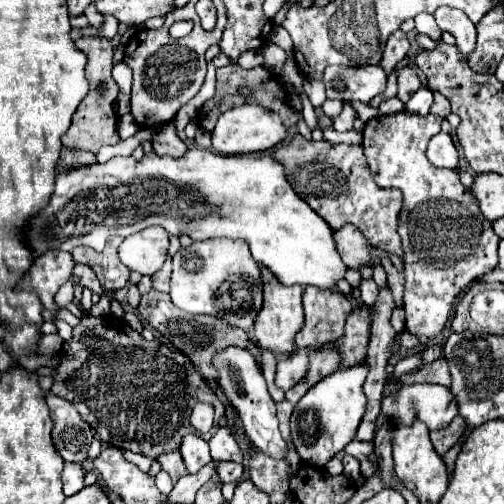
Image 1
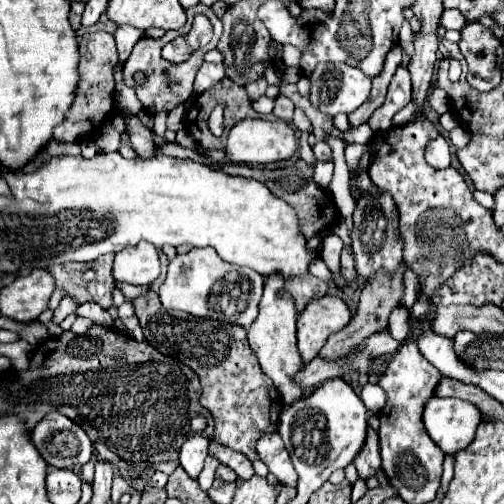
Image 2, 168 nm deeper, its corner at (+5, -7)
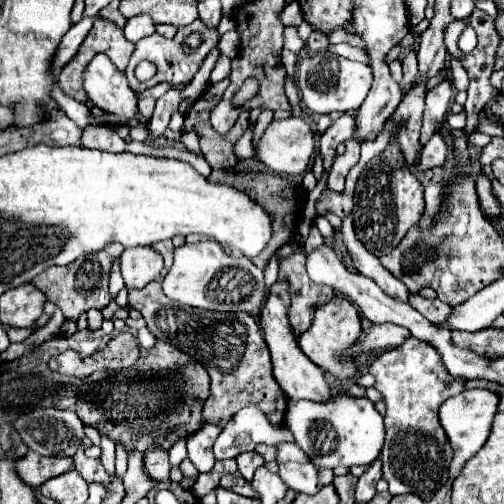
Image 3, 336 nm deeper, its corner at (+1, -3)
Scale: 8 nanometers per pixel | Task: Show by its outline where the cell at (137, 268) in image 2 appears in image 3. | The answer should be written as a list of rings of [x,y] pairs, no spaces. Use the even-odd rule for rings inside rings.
[[[153,247],[125,249],[121,255],[121,275],[127,287],[145,287],[157,279],[163,269],[163,257]]]

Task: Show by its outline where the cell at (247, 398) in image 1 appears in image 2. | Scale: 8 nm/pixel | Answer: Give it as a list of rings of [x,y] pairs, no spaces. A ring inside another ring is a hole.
[[[279,433],[263,435],[257,443],[257,453],[259,459],[269,467],[269,473],[273,473],[279,479],[279,483],[287,487],[297,487],[297,473]]]

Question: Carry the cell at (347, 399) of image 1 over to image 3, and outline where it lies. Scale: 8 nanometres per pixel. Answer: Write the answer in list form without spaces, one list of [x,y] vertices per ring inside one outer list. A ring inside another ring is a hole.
[[[337,395],[325,403],[315,403],[301,399],[287,409],[285,425],[295,437],[295,443],[303,449],[309,461],[317,469],[335,469],[337,465],[353,467],[353,465],[369,465],[379,457],[385,437],[383,417],[375,409],[375,405],[367,397],[351,397]]]

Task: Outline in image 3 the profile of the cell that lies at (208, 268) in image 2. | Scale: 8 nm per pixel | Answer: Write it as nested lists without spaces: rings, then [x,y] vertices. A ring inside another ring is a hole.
[[[199,241],[175,249],[175,261],[163,279],[163,293],[189,307],[223,311],[223,313],[255,313],[265,299],[263,271],[257,269],[249,259],[235,259],[227,255],[217,243]]]

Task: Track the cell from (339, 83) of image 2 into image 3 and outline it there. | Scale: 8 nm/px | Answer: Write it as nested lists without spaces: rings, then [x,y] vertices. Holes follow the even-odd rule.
[[[319,51],[311,57],[299,59],[297,69],[297,87],[301,93],[301,101],[313,111],[313,113],[331,113],[331,111],[351,111],[359,109],[371,89],[371,67],[359,61],[349,61],[345,57],[339,57],[335,53]]]

